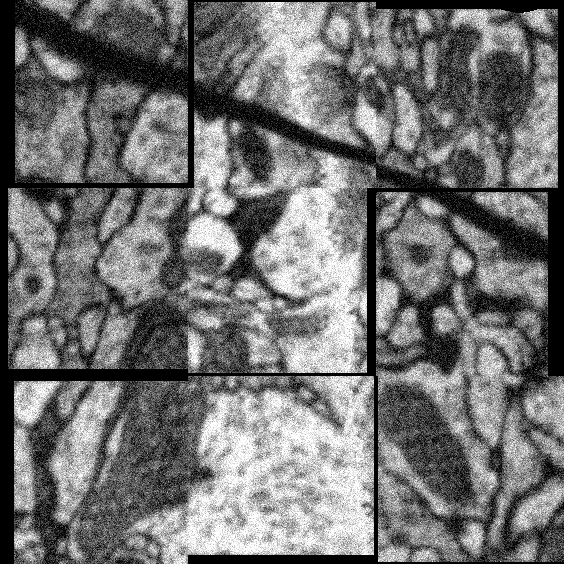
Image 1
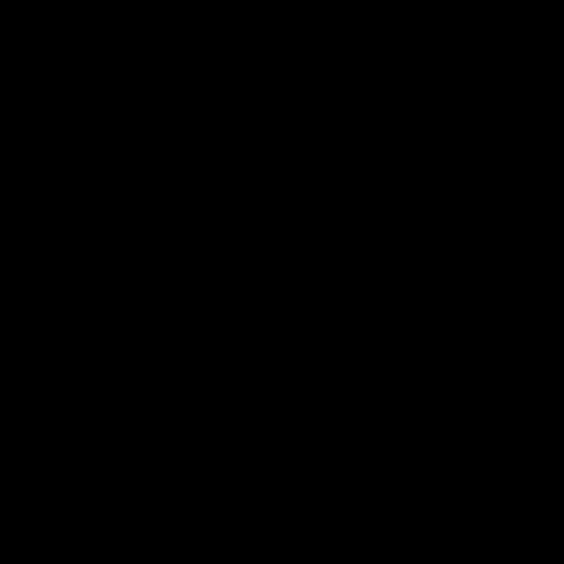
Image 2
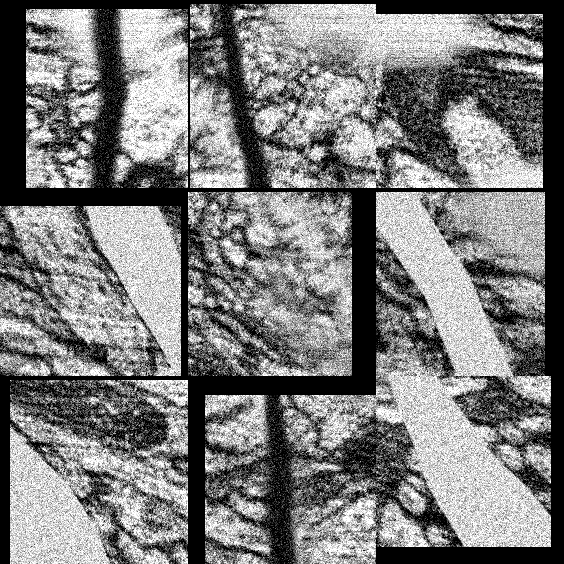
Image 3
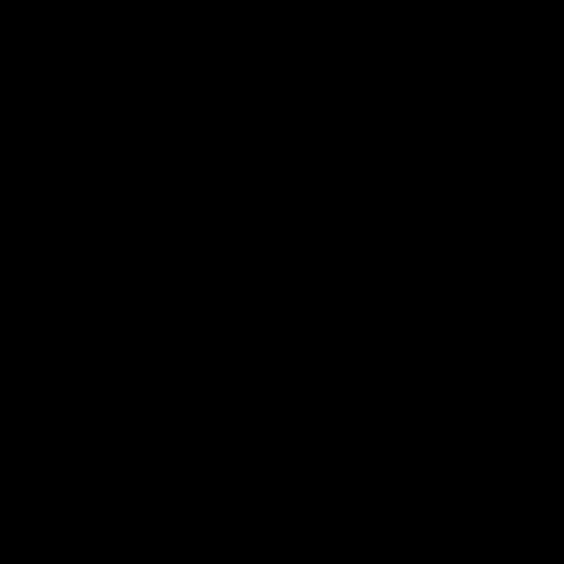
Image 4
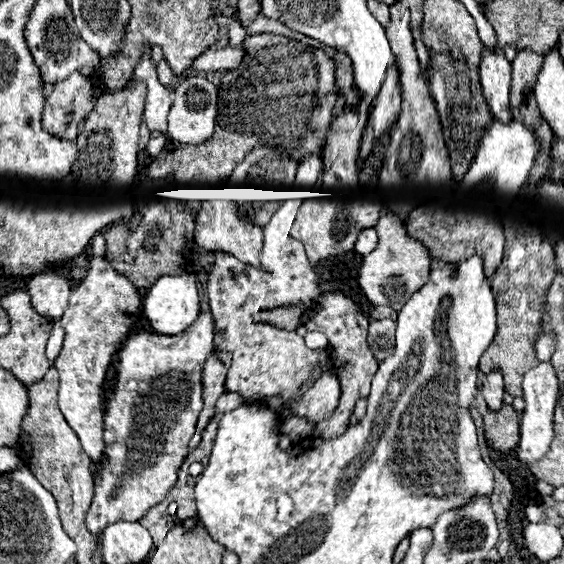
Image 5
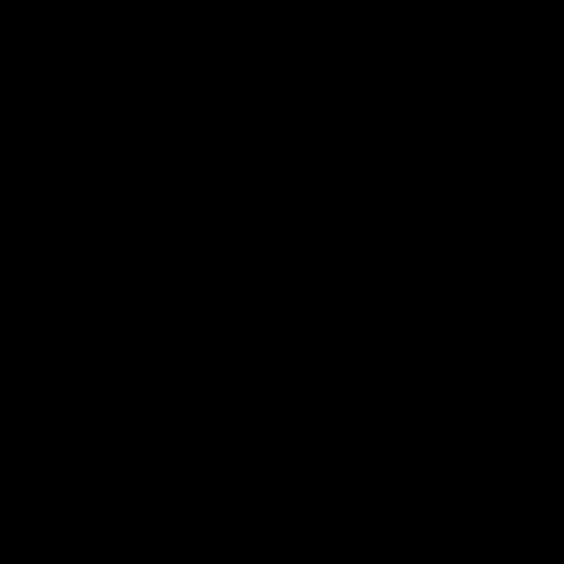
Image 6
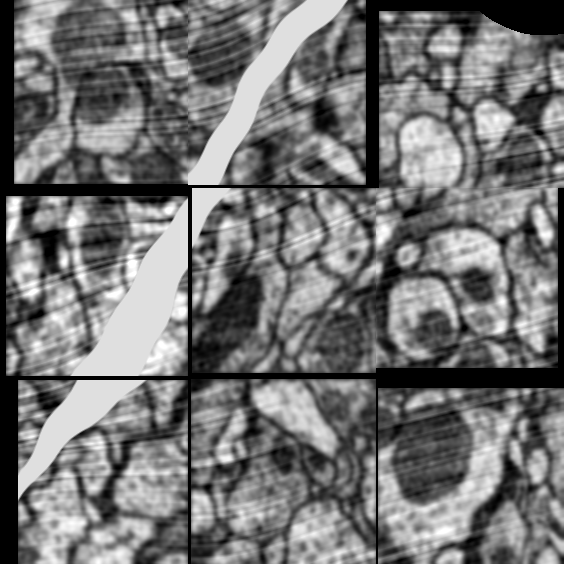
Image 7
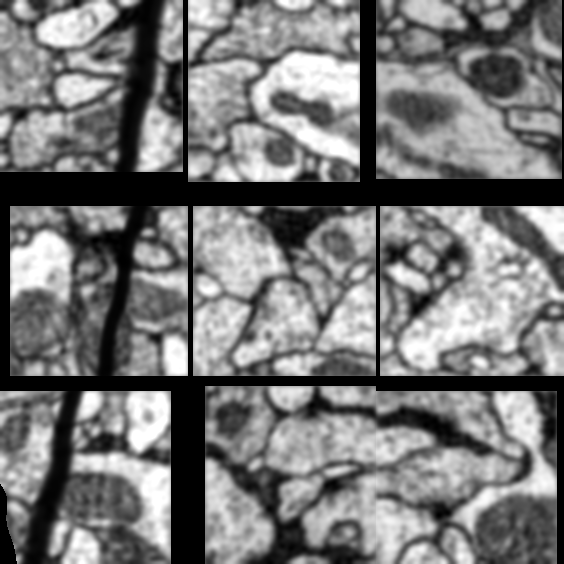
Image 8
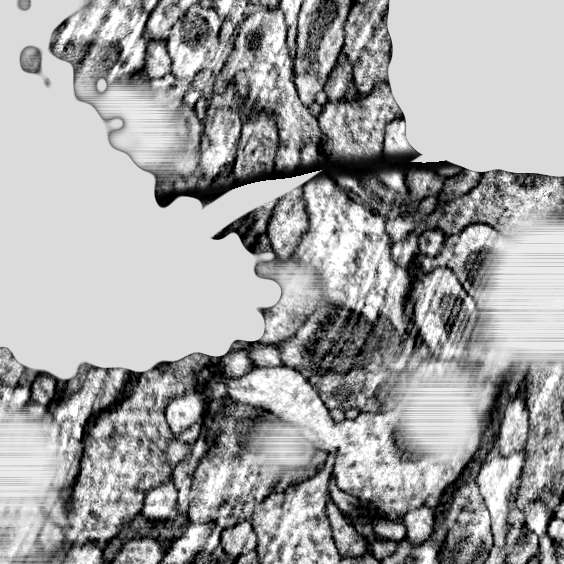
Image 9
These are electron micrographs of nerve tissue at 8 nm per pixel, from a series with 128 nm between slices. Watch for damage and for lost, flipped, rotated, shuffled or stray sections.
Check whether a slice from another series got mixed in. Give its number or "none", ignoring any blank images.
3

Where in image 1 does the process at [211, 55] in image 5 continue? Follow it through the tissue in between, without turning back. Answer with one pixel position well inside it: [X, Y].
[315, 53]

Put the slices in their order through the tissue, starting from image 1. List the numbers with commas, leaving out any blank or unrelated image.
1, 5, 8, 7, 9

